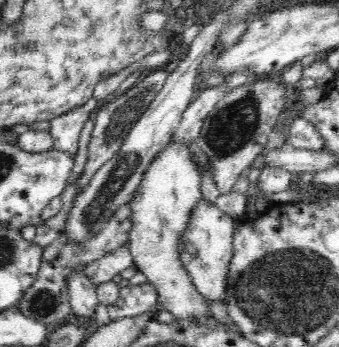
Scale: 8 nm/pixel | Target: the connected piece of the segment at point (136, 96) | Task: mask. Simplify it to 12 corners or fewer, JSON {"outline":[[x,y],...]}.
{"outline":[[169,67],[147,72],[99,110],[79,179],[87,186],[159,96]]}

